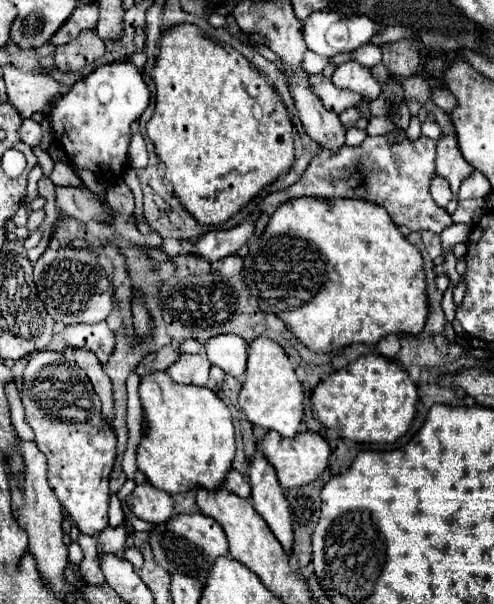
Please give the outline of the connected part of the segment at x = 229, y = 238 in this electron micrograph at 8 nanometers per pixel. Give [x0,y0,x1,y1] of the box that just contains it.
[191,218,255,262]

